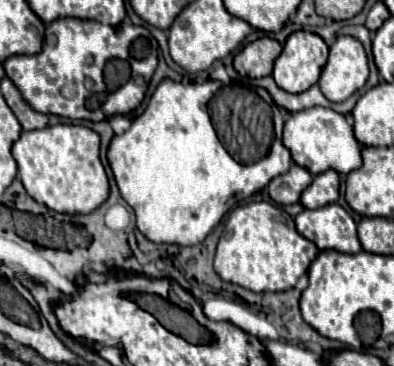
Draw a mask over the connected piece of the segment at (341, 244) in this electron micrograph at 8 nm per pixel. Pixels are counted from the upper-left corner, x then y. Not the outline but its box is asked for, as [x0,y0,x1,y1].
[298,203,362,253]

